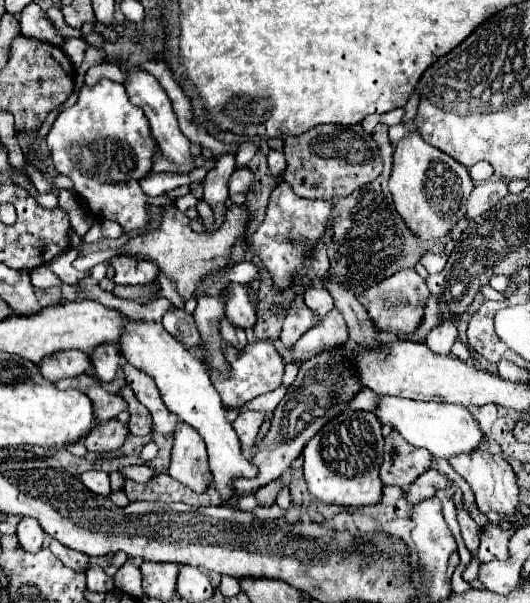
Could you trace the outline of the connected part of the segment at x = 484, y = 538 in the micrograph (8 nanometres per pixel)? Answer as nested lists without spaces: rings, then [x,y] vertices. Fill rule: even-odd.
[[[487,524],[481,528],[481,546],[477,550],[477,560],[481,564],[489,560],[505,560],[509,558],[509,538],[513,536],[513,530],[503,532],[501,528]]]

